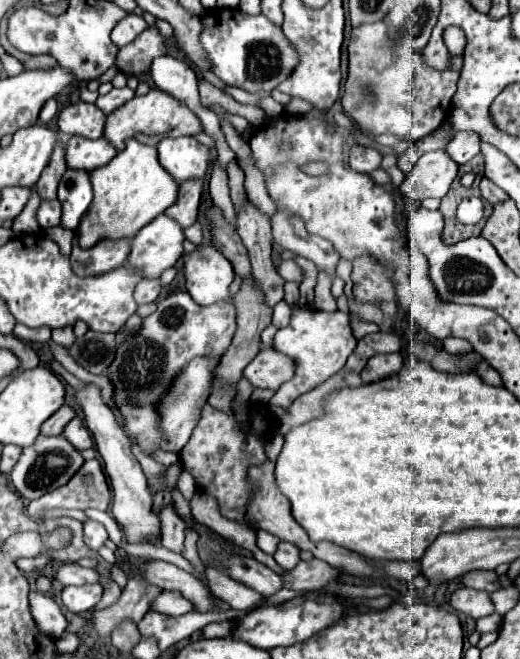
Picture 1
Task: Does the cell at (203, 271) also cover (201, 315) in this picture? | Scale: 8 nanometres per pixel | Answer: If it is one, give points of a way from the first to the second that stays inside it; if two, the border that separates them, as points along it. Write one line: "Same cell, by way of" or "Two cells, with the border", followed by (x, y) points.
Two cells, with the border (184, 289), (201, 306), (217, 305), (219, 302), (234, 304)

